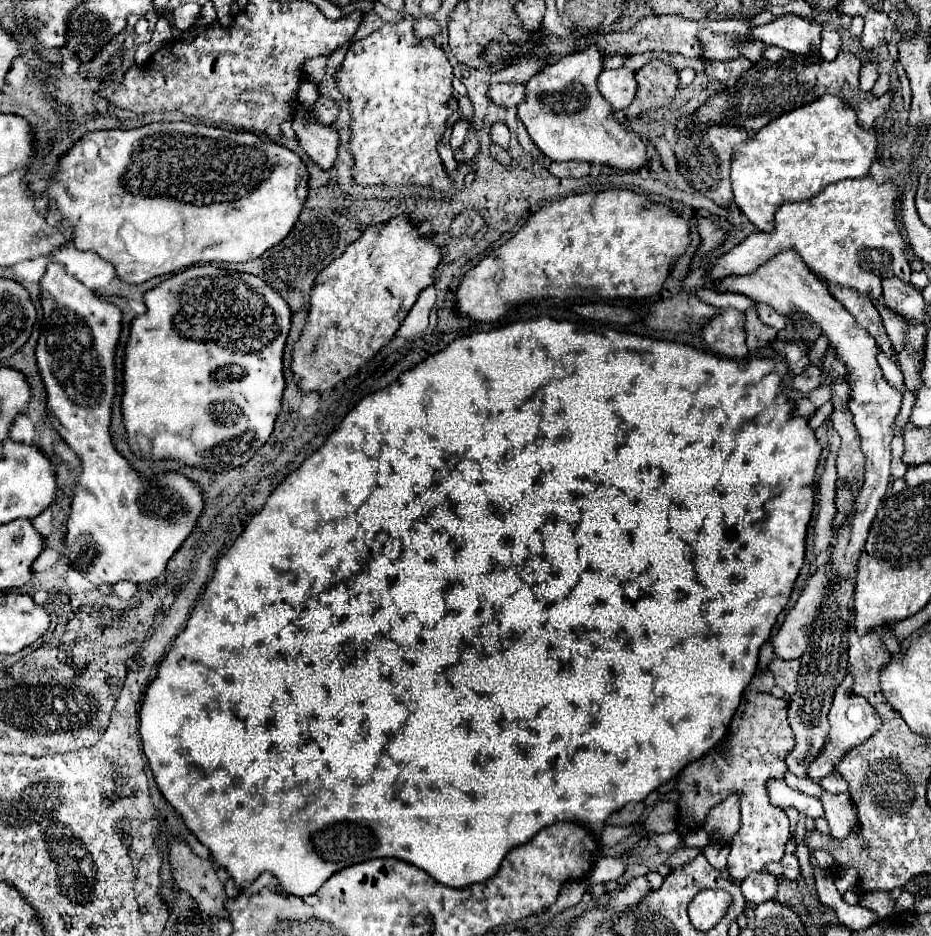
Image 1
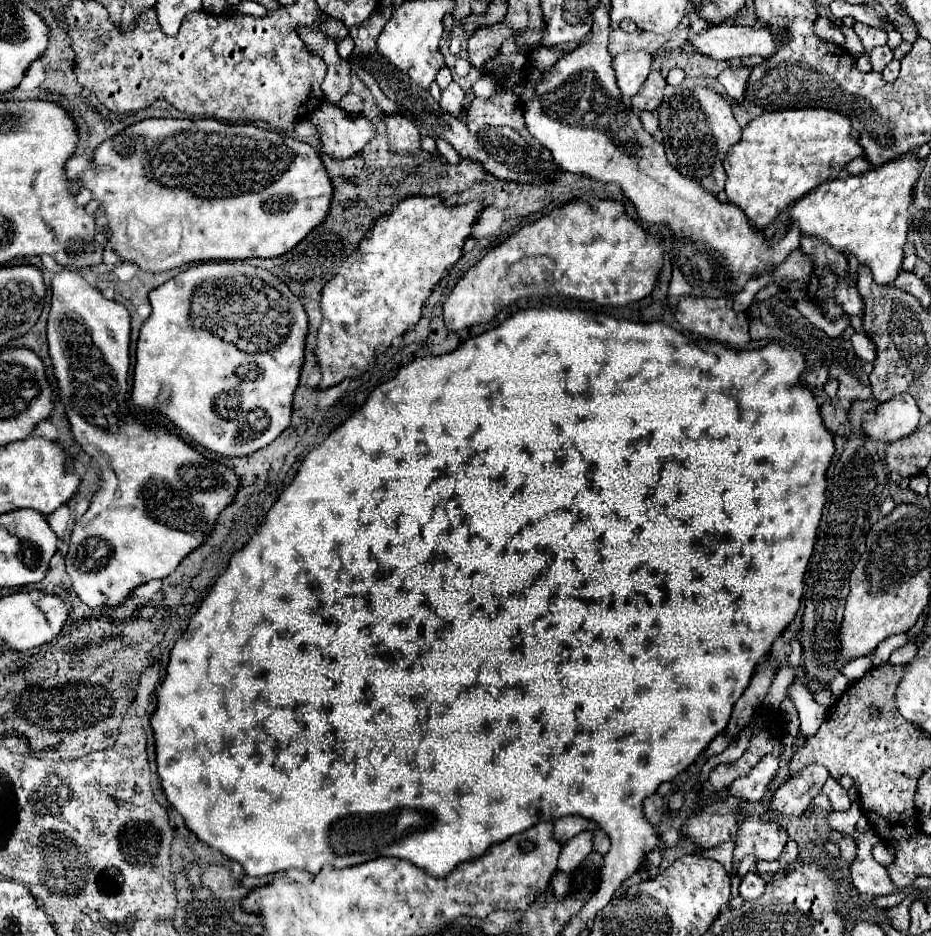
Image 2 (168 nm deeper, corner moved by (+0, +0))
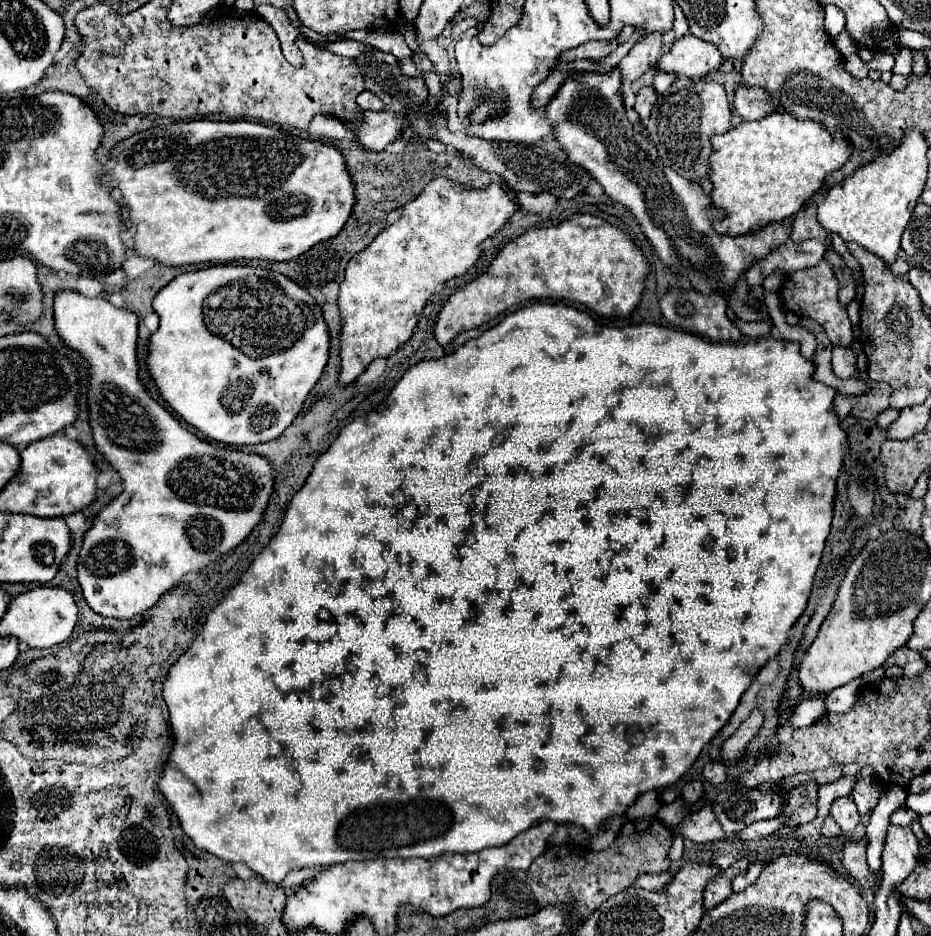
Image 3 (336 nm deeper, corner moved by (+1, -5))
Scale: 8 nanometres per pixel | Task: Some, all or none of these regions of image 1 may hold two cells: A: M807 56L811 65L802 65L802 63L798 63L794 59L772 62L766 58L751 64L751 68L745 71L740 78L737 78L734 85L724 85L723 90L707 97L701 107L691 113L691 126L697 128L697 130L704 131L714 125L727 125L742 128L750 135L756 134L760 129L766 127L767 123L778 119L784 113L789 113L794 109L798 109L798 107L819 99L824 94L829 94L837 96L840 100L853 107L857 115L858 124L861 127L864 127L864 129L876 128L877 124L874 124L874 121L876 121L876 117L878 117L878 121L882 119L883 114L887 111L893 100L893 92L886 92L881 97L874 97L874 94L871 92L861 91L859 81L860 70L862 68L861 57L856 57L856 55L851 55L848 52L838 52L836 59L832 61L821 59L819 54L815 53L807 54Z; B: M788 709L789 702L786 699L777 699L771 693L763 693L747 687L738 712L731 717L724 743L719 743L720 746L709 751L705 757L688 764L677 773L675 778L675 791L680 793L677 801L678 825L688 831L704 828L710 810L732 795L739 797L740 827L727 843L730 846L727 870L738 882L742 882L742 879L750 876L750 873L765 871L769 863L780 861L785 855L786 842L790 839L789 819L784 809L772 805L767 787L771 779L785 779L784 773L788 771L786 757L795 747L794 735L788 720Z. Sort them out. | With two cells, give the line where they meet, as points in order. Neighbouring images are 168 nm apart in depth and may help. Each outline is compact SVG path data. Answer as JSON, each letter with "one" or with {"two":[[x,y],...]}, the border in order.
{"A":"one","B":"one"}

